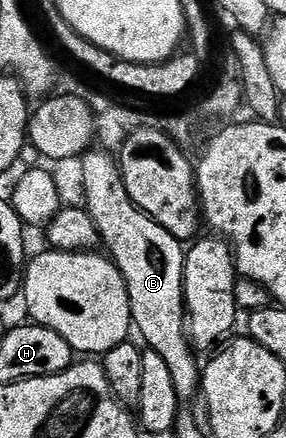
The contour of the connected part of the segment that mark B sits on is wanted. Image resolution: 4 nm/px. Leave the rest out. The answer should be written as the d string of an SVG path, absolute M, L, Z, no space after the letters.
M91 150L86 153L85 156L81 157L80 165L82 164L82 192L86 195L86 201L84 201L84 207L87 212L89 212L92 222L96 226L98 231L99 241L104 245L106 244L105 251L108 253L109 259L114 261L116 267L120 270L120 274L124 278L126 283L126 289L128 290L128 302L130 303L130 318L133 327L136 332L146 339L145 347L157 354L160 354L164 361L168 364L169 373L172 376L173 385L176 388L176 394L178 399L182 402L187 402L193 398L197 397L200 392L200 360L198 360L194 355L196 355L195 349L192 347L190 338L188 335L188 329L186 327L186 299L184 298L184 262L186 261L186 248L184 247L183 241L172 238L172 234L168 234L168 230L164 230L164 226L160 226L152 218L148 218L148 214L144 214L136 205L132 202L132 198L128 198L128 190L124 186L122 181L122 169L118 167L118 161L112 155L109 156L106 152L98 152L99 150Z

